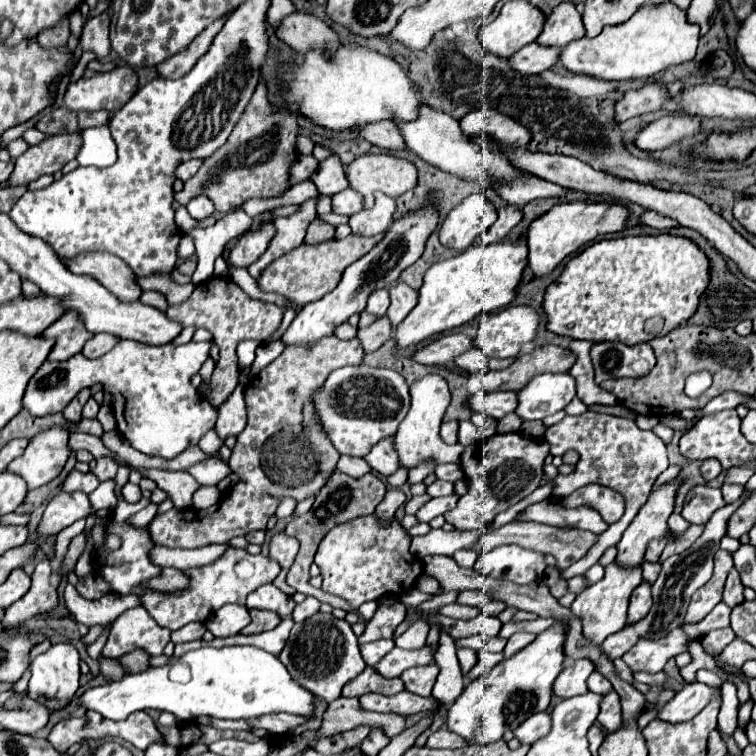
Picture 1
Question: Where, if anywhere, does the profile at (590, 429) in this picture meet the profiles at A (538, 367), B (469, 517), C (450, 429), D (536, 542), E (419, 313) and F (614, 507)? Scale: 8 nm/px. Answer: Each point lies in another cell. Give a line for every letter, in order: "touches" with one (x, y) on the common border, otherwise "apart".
A: apart
B: touches (548, 443)
C: apart
D: touches (581, 557)
E: apart
F: touches (606, 487)

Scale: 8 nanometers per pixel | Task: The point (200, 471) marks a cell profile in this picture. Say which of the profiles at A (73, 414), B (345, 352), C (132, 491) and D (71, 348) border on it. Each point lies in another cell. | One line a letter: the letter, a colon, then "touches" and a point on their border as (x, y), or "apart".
A: apart
B: touches (228, 466)
C: apart
D: apart

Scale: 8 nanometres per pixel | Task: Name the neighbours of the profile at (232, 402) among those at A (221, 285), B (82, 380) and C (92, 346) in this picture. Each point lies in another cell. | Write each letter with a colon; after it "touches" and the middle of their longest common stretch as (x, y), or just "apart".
A: touches (227, 396)
B: touches (216, 418)
C: apart

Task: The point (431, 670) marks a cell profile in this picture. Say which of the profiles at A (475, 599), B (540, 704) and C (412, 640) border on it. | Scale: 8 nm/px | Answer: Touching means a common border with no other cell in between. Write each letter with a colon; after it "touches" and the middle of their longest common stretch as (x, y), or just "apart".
A: apart
B: apart
C: apart

